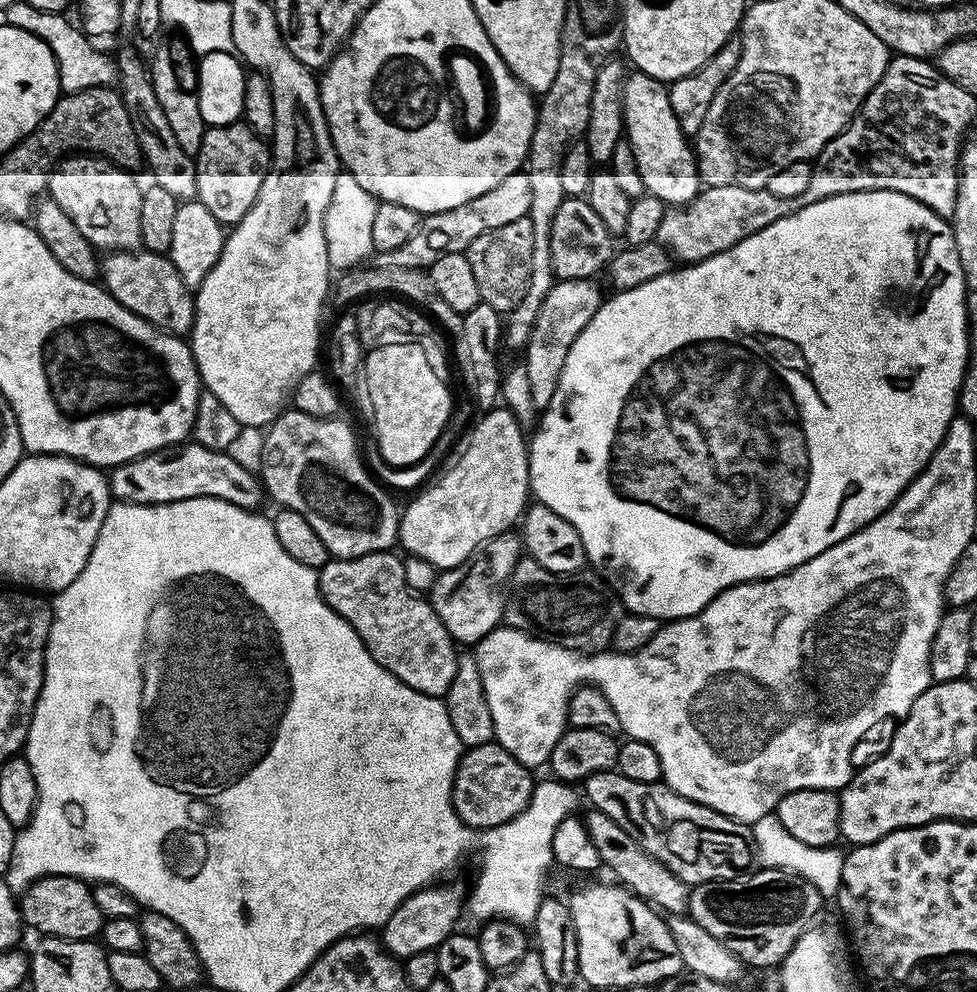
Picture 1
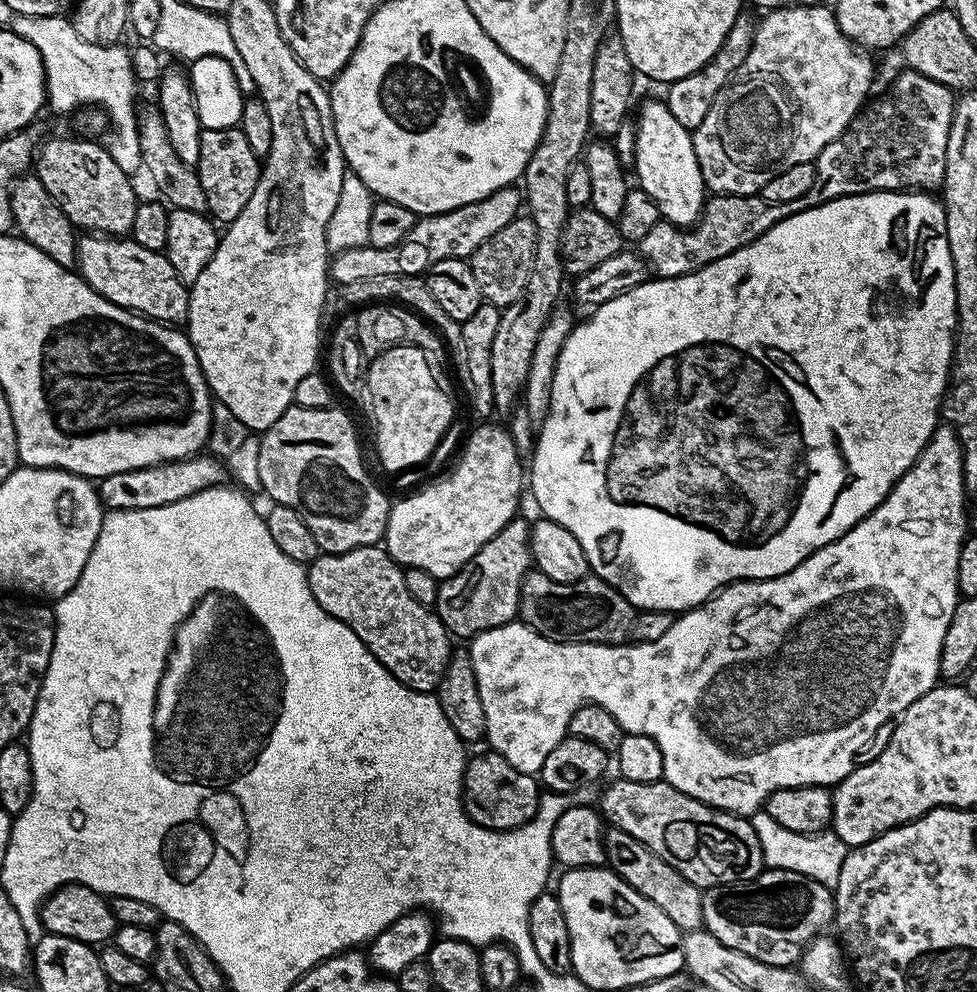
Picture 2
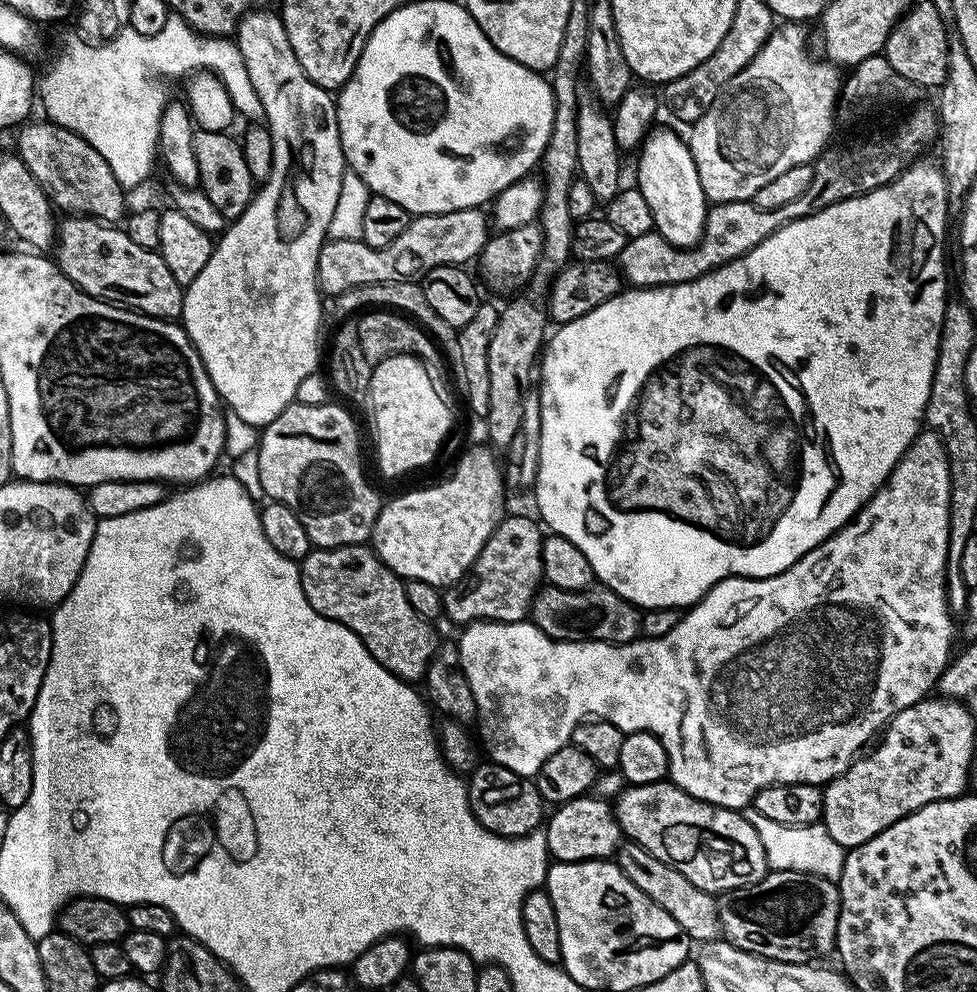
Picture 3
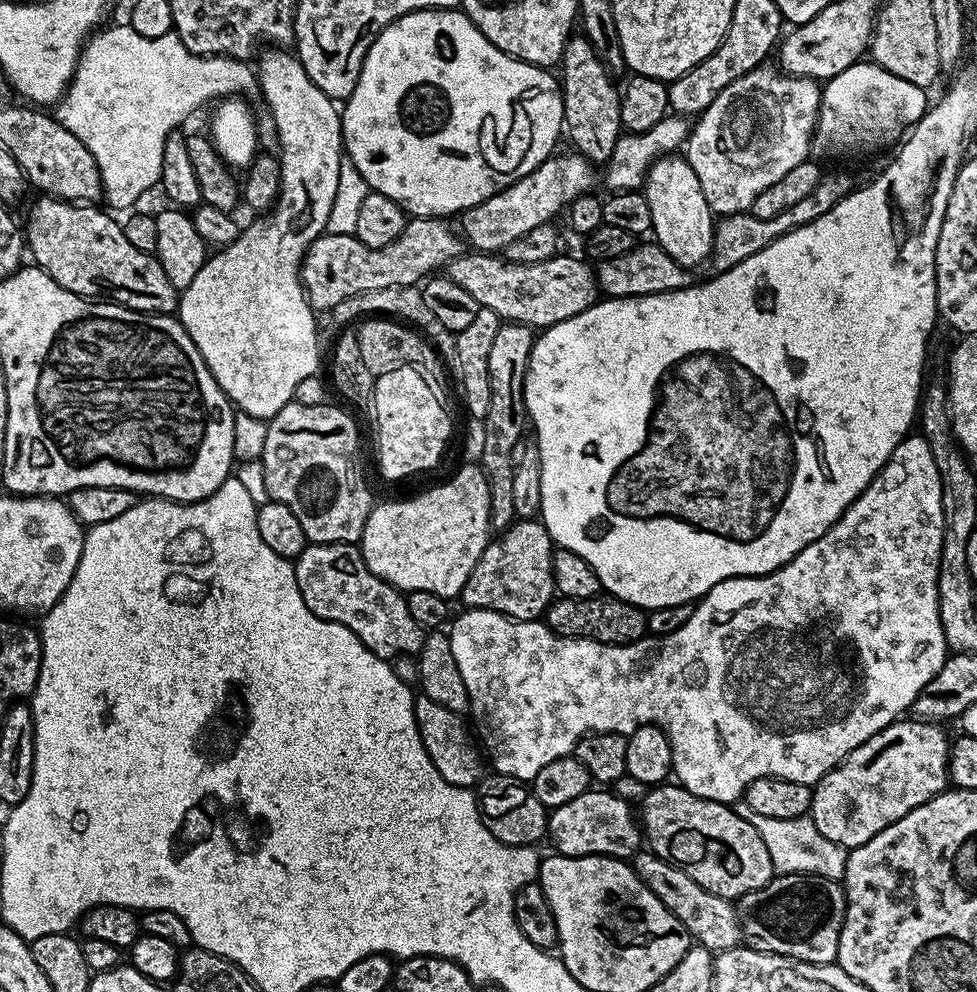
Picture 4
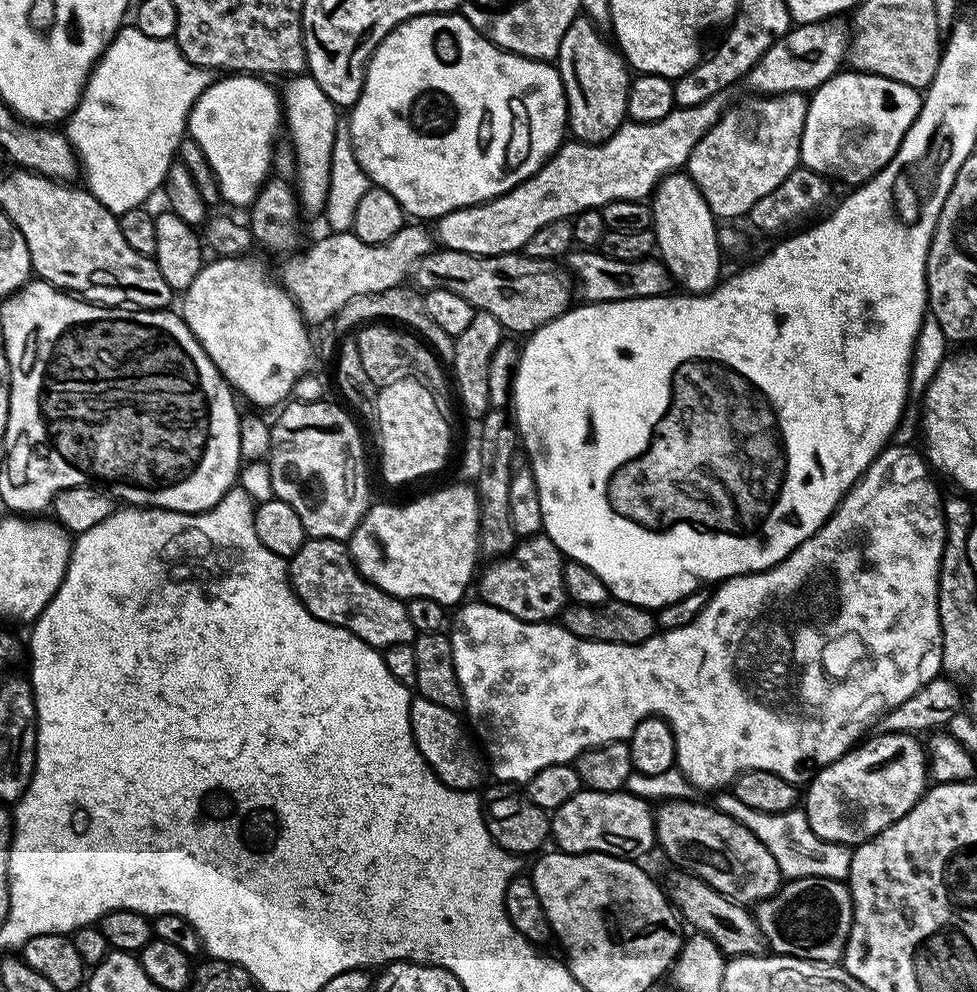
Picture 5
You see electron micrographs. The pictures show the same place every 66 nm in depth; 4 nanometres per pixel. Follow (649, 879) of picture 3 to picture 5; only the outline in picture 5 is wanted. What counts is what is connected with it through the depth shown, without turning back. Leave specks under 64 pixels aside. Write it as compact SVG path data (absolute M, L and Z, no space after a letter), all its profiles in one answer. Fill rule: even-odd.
M684 870L676 873L666 883L666 895L672 902L681 921L689 929L706 934L722 950L725 957L759 956L765 951L764 935L756 924L755 915L745 905L718 894L704 880L699 880ZM681 871L681 872L680 872Z

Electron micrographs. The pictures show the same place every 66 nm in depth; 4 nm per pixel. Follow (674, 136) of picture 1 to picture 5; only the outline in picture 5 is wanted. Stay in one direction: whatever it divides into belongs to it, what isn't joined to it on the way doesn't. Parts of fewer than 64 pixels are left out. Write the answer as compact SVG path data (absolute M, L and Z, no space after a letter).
M683 171L673 172L670 176L665 176L656 191L650 197L652 205L652 226L651 229L656 233L656 252L671 279L681 284L683 291L688 294L699 294L709 292L716 287L722 279L720 273L720 234L718 231L718 220L712 215L710 207L707 206L705 198L699 192L698 186L691 177Z

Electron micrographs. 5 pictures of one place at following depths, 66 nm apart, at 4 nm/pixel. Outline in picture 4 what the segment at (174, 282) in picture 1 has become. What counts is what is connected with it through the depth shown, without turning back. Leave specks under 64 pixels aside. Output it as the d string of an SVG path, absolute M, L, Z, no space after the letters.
M47 194L39 197L28 212L28 228L26 224L26 248L33 256L35 267L41 268L46 274L58 282L66 290L85 298L103 298L105 301L120 304L124 308L132 308L135 312L149 314L172 314L178 308L178 290L166 278L166 270L157 262L150 252L137 250L130 246L121 221L107 216L102 209L88 202L69 202L57 200Z

